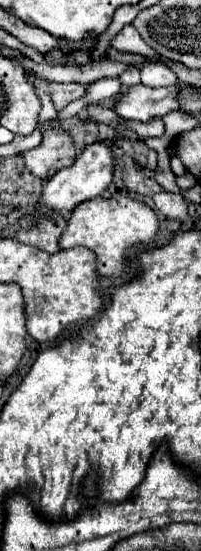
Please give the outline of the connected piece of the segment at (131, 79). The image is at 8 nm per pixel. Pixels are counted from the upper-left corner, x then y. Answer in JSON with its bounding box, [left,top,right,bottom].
[120,69,140,89]

